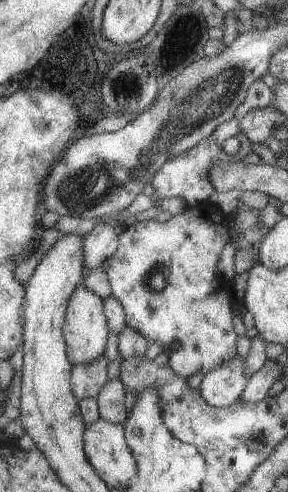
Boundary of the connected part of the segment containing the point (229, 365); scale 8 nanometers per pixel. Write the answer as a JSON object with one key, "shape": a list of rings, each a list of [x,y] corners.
{"shape":[[[234,355],[230,361],[220,363],[214,371],[208,371],[199,387],[203,398],[214,407],[228,407],[241,398],[246,384],[246,361]]]}

